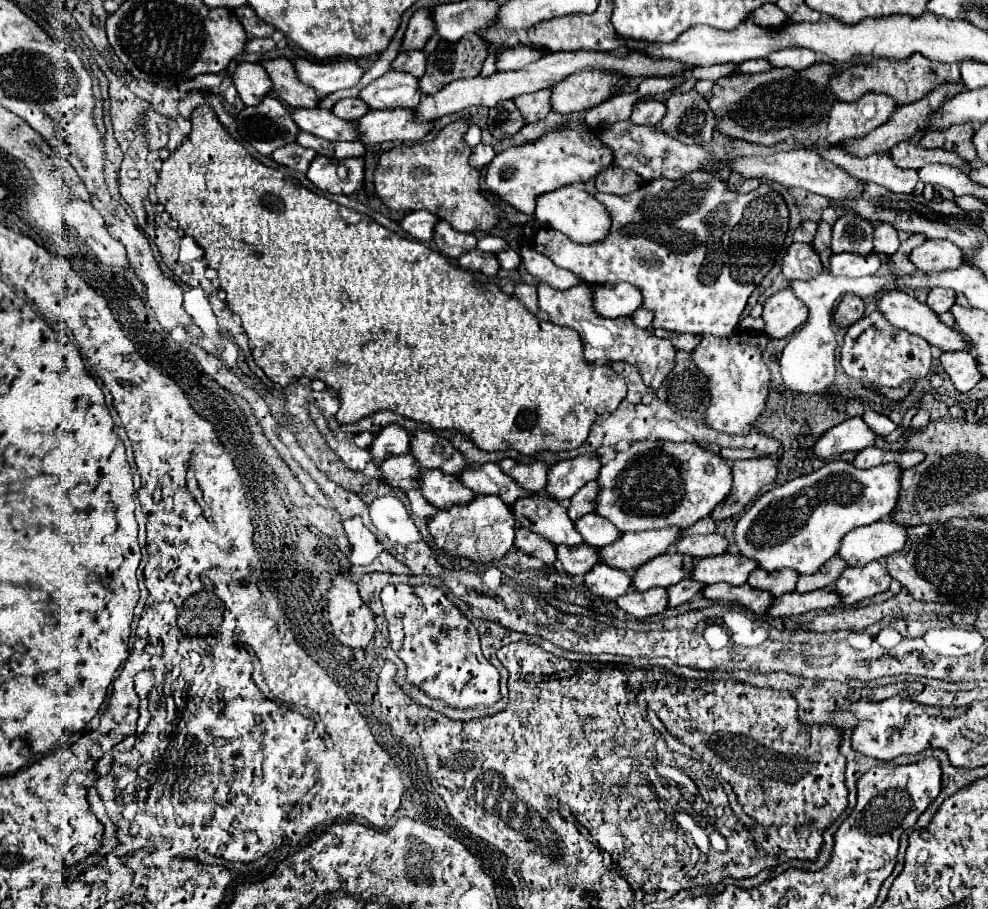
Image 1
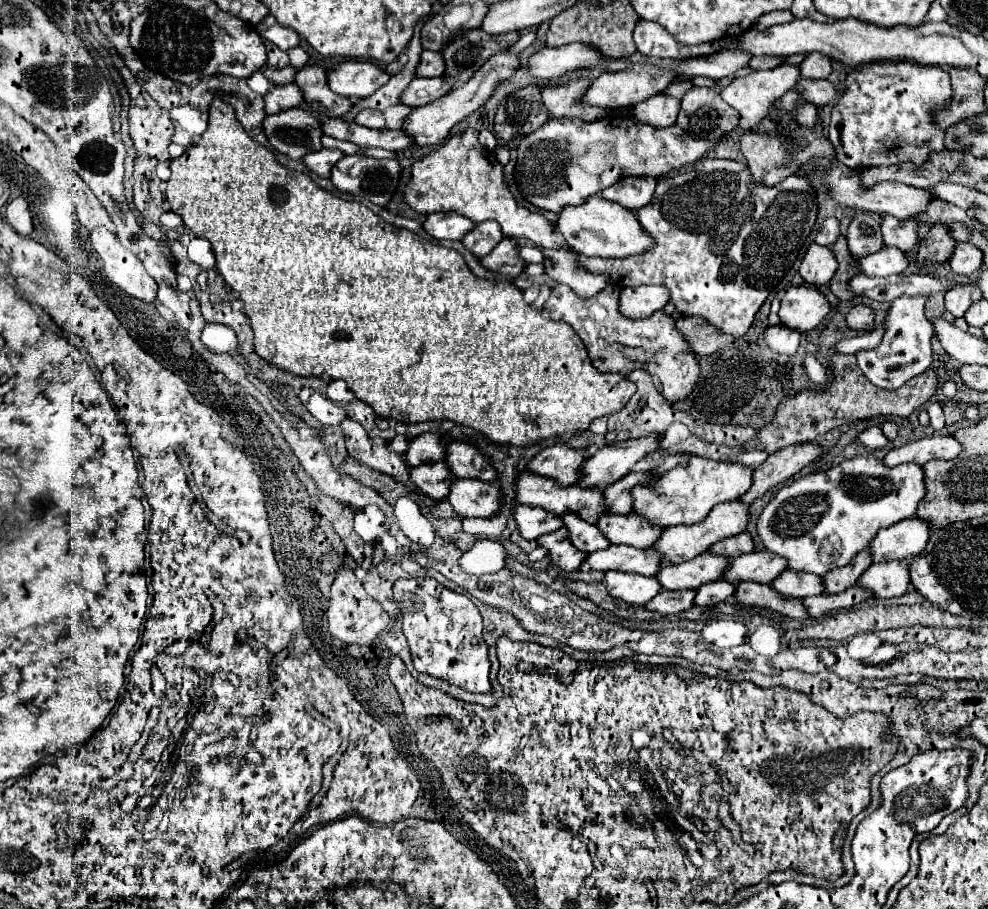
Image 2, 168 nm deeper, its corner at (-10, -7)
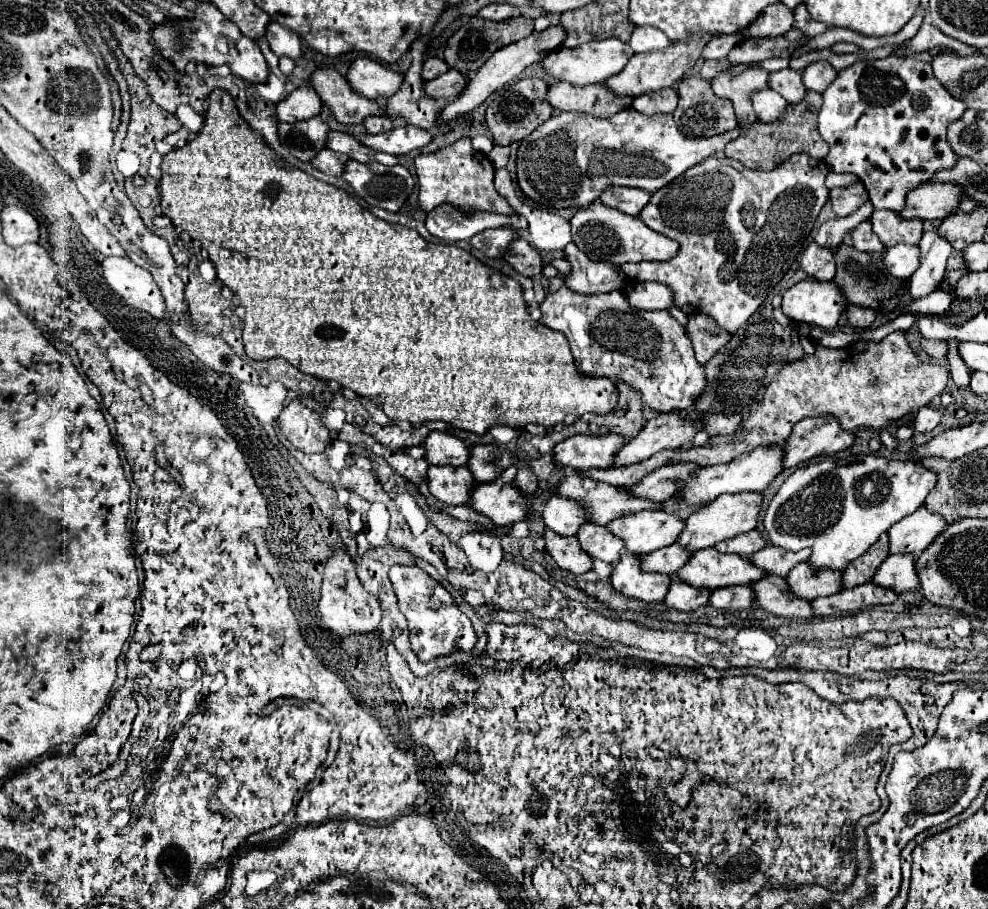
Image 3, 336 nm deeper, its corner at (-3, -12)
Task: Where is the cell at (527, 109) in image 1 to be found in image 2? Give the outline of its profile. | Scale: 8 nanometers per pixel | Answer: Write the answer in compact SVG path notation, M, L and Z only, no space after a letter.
M578 80L578 82L568 82L558 88L546 88L542 90L542 100L544 106L548 108L550 118L580 118L580 120L596 120L606 114L602 108L588 108L580 104L580 94L588 82Z

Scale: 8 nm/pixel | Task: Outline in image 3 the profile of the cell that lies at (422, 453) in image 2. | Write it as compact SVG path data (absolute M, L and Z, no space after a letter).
M429 433L429 441L425 441L427 461L431 465L467 465L469 461L469 447L465 441L449 435L449 433Z

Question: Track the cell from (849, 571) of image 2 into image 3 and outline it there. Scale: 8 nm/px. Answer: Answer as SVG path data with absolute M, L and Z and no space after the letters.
M883 533L877 539L877 545L869 549L869 553L863 553L861 557L857 557L857 561L853 561L853 565L849 565L849 569L843 571L843 587L849 589L871 581L873 573L885 561L887 555L889 555L889 535Z

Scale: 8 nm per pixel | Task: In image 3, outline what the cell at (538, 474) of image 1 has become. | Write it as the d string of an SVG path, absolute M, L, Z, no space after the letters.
M607 433L601 437L595 435L573 435L565 441L561 441L555 447L555 465L563 465L563 467L571 467L575 471L587 471L587 469L607 469L613 465L613 457L617 453L617 449L621 449L625 445L625 437L615 435L615 433Z

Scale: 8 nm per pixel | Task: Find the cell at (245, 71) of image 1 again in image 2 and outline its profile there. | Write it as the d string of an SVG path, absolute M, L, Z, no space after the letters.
M284 84L276 86L268 94L264 94L264 104L266 104L266 114L276 114L282 112L284 108L294 108L302 104L302 92L296 84Z

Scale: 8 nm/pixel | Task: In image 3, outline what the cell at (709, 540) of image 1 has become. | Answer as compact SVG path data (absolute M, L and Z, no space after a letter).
M759 531L741 533L733 539L727 539L727 541L721 541L715 545L715 549L721 553L741 553L745 557L751 557L753 553L757 553L763 547L765 547L765 539L761 537Z

